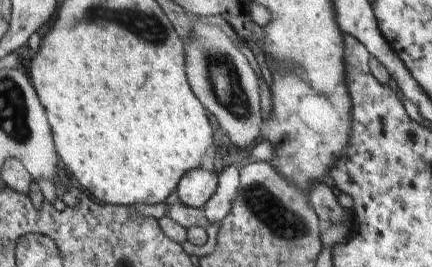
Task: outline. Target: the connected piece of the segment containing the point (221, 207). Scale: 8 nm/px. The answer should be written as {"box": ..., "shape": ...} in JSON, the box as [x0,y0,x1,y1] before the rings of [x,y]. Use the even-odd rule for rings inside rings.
{"box":[201,167,239,225],"shape":[[[227,167],[227,175],[219,179],[215,193],[211,195],[211,199],[207,199],[205,207],[201,209],[211,225],[221,223],[225,215],[229,215],[237,195],[237,187],[239,187],[239,171],[235,167]]]}

